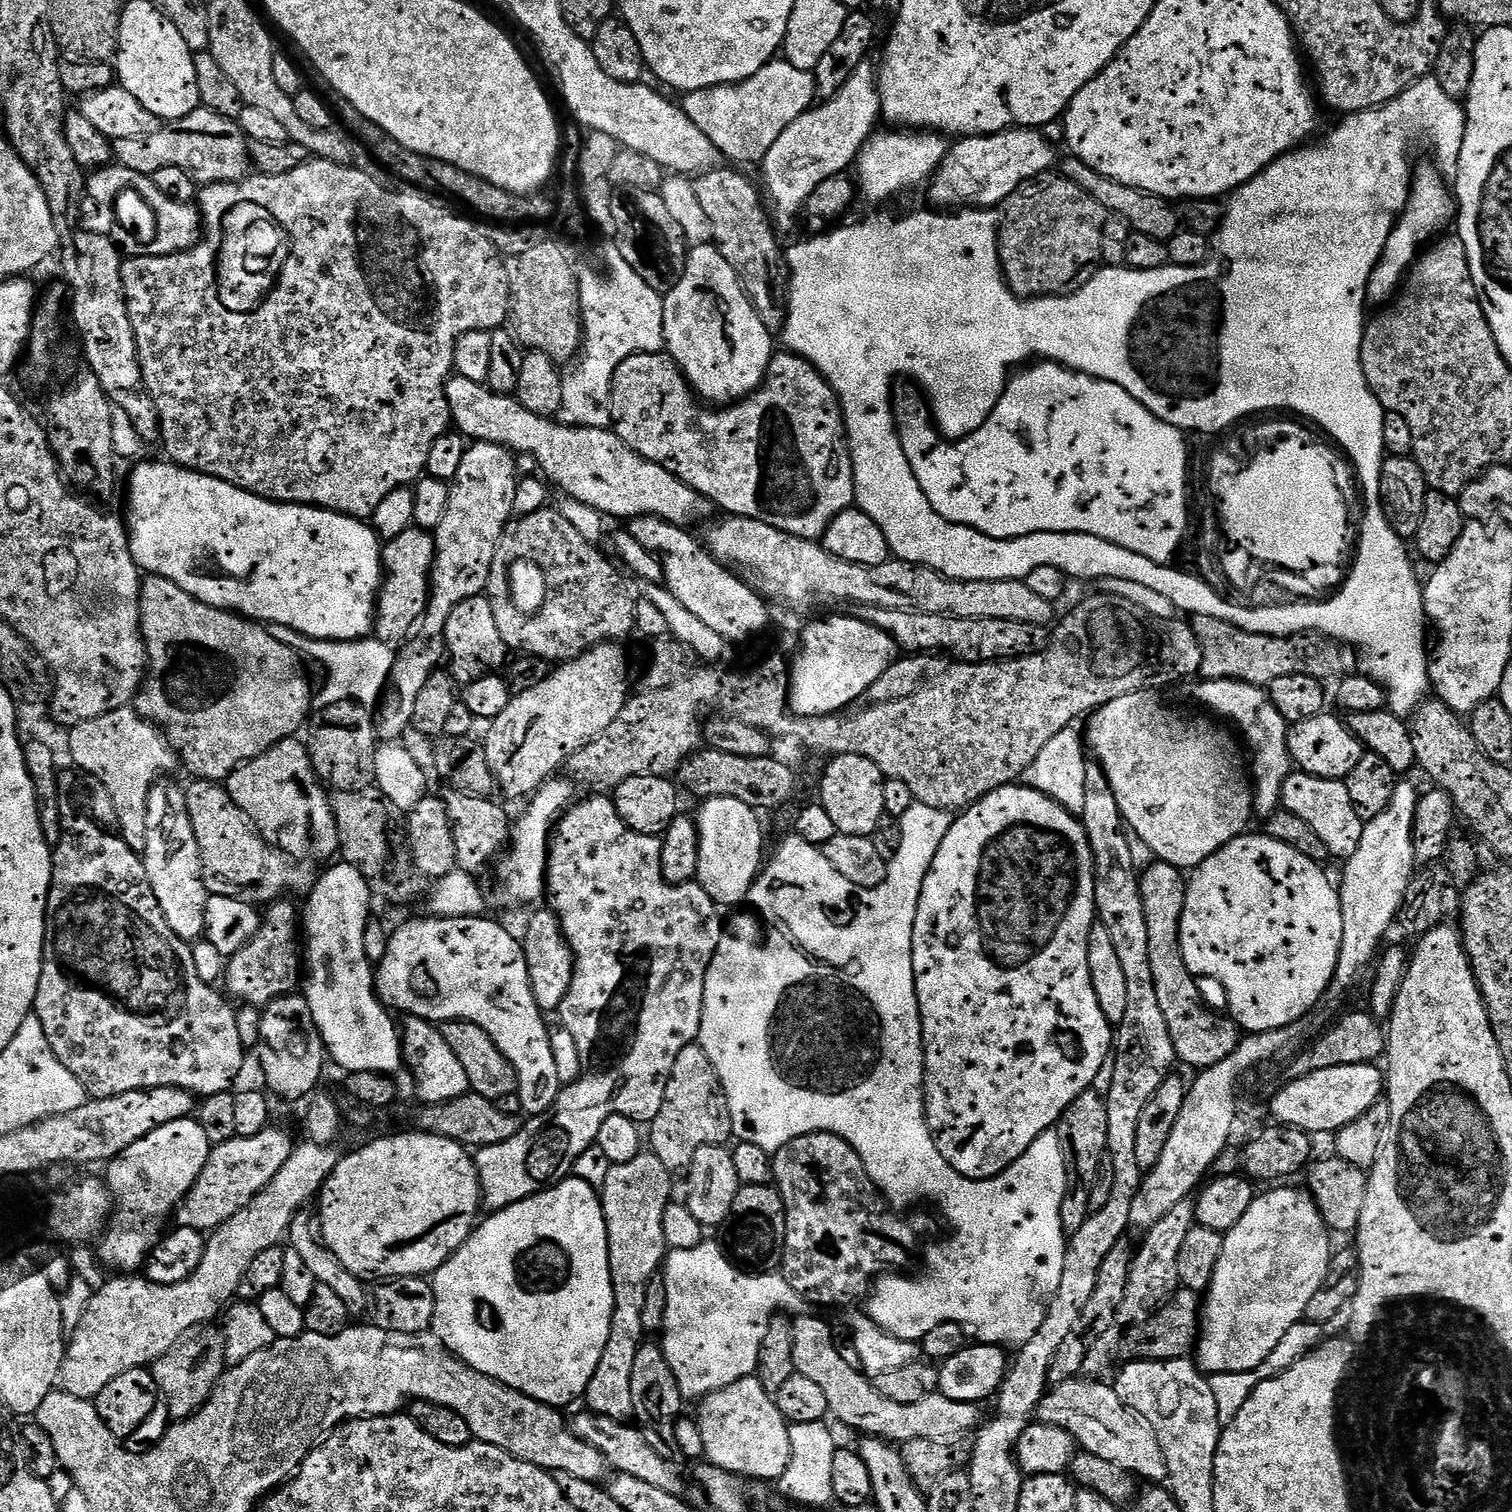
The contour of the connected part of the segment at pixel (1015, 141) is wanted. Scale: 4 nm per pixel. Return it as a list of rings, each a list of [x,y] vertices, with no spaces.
[[[1013,126],[989,136],[957,139],[927,185],[928,200],[932,203],[929,205],[936,210],[992,210],[1003,205],[1004,200],[1022,186],[1022,182],[1053,171],[1058,155],[1044,134],[1035,128]]]

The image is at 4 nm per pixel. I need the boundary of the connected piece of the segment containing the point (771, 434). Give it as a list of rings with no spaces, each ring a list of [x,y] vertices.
[[[787,350],[777,351],[773,355],[772,361],[768,363],[768,374],[764,378],[764,383],[756,391],[727,406],[705,406],[701,403],[692,391],[692,385],[671,356],[658,352],[639,352],[636,356],[628,356],[616,367],[616,372],[612,376],[612,423],[618,438],[622,438],[622,442],[626,442],[630,450],[670,470],[670,474],[674,474],[679,480],[686,482],[686,486],[711,500],[719,511],[720,508],[724,511],[721,513],[728,516],[745,516],[751,520],[766,522],[766,526],[774,526],[803,540],[819,541],[830,522],[834,522],[838,514],[856,504],[856,468],[852,464],[852,449],[848,447],[848,431],[844,428],[844,411],[840,405],[840,398],[828,385],[827,378],[809,360]]]

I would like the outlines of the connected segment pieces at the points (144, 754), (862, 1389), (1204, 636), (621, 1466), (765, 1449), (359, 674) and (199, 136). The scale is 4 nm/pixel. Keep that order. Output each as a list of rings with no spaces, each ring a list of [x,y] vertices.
[[[125,706],[106,714],[102,718],[94,718],[90,722],[82,722],[67,733],[68,752],[72,760],[84,772],[89,772],[104,787],[112,808],[116,811],[116,820],[120,823],[119,835],[135,852],[143,853],[148,844],[148,795],[156,784],[164,764],[176,764],[178,757],[175,748],[168,743],[167,736],[151,720],[145,720],[139,712]]]
[[[797,1315],[796,1324],[794,1320],[790,1328],[793,1369],[799,1375],[811,1378],[825,1392],[829,1413],[833,1417],[837,1416],[846,1427],[853,1428],[856,1432],[864,1432],[860,1434],[868,1438],[900,1444],[911,1440],[925,1440],[941,1446],[956,1444],[963,1436],[971,1437],[977,1431],[981,1423],[981,1409],[975,1404],[951,1401],[941,1394],[926,1398],[922,1402],[914,1402],[914,1406],[890,1402],[890,1398],[880,1393],[879,1387],[869,1380],[863,1371],[858,1370],[851,1359],[848,1361],[840,1353],[840,1348],[832,1337],[831,1326],[816,1316],[804,1315]]]
[[[1195,614],[1190,623],[1202,646],[1202,666],[1199,675],[1205,680],[1237,680],[1268,688],[1278,678],[1309,676],[1325,682],[1339,681],[1353,675],[1358,668],[1358,654],[1355,649],[1329,636],[1314,632],[1300,632],[1297,636],[1267,636],[1254,634],[1206,614]]]
[[[587,1415],[571,1421],[572,1431],[580,1439],[600,1451],[617,1473],[630,1478],[642,1478],[642,1482],[647,1482],[650,1486],[658,1486],[658,1490],[666,1490],[666,1494],[681,1495],[680,1472],[675,1468],[677,1465],[671,1460],[662,1458],[662,1454],[656,1453],[654,1446],[650,1446],[650,1442],[646,1442],[644,1433],[640,1431],[639,1427],[628,1422],[610,1420],[605,1416]]]
[[[755,1375],[734,1382],[721,1392],[713,1392],[699,1401],[700,1416],[695,1417],[696,1424],[702,1430],[702,1440],[706,1442],[704,1455],[707,1463],[718,1466],[727,1472],[747,1476],[761,1482],[779,1481],[789,1471],[794,1460],[794,1437],[790,1425],[778,1410],[773,1393],[764,1389],[764,1384]]]
[[[277,627],[275,633],[278,639],[286,642],[293,650],[303,654],[309,661],[317,660],[328,671],[328,681],[324,689],[319,689],[318,704],[325,708],[343,700],[354,700],[369,706],[375,705],[383,697],[392,667],[396,661],[393,645],[384,644],[375,638],[362,640],[312,640],[289,628]]]
[[[201,106],[186,114],[186,118],[161,126],[158,134],[146,134],[146,138],[118,138],[112,141],[112,154],[115,163],[150,177],[162,170],[162,166],[178,166],[192,173],[200,186],[235,184],[249,175],[249,143],[237,121],[222,118],[222,114],[214,114],[214,110]]]

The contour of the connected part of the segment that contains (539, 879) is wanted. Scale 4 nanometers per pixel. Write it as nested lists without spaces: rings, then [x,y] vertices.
[[[553,778],[531,797],[528,809],[520,821],[515,821],[510,837],[510,849],[506,862],[500,866],[500,878],[504,881],[504,892],[520,904],[532,904],[546,892],[546,877],[550,869],[550,837],[561,816],[577,799],[573,781],[568,778]]]

